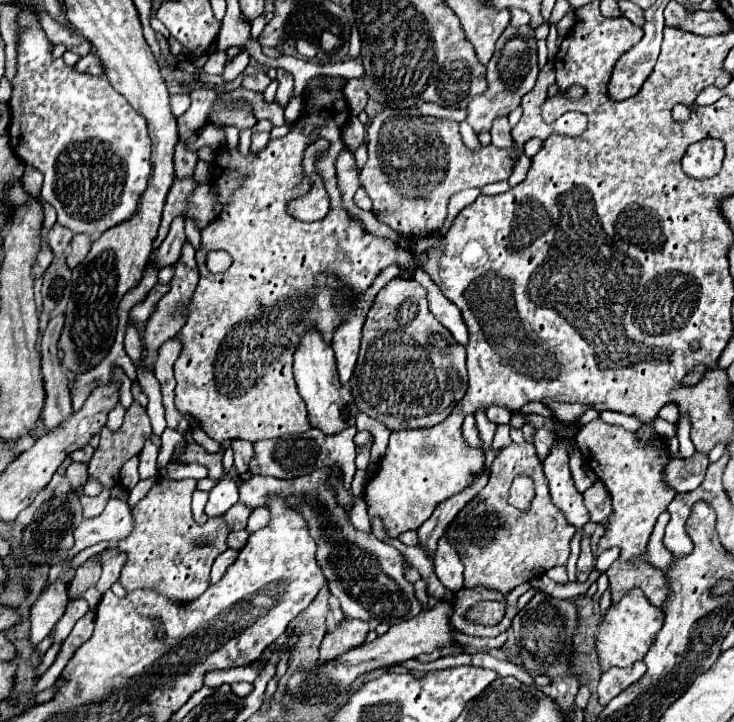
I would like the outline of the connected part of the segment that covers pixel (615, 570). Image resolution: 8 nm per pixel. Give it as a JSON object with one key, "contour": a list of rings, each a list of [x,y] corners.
{"contour":[[[616,560],[608,568],[612,604],[616,604],[632,588],[642,588],[650,604],[662,606],[670,598],[670,588],[664,580],[664,574],[646,562],[620,562]]]}

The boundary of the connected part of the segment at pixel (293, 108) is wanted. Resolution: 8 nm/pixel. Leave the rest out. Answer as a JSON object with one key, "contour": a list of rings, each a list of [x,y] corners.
{"contour":[[[298,95],[290,100],[288,105],[284,109],[286,125],[289,125],[290,122],[295,121],[299,117],[301,113],[301,104],[303,109],[304,106],[303,95]]]}

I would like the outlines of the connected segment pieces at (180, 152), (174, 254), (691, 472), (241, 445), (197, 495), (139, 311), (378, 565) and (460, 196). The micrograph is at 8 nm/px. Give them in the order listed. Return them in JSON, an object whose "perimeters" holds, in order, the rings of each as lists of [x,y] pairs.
{"perimeters":[[[[178,142],[176,146],[176,154],[174,154],[174,168],[176,168],[176,176],[178,178],[192,178],[194,170],[196,170],[196,162],[198,162],[198,154],[190,152],[184,148],[182,142]]],[[[176,218],[170,226],[170,232],[168,236],[164,238],[164,242],[160,244],[160,248],[156,248],[150,256],[150,262],[146,264],[146,268],[154,268],[154,270],[160,270],[164,266],[170,266],[178,260],[180,256],[180,248],[186,240],[186,234],[184,234],[184,218]]],[[[698,452],[688,460],[671,457],[662,472],[662,478],[676,492],[688,492],[694,490],[704,480],[706,468],[708,468],[708,456]]],[[[232,440],[232,450],[234,450],[234,468],[240,474],[246,474],[254,454],[254,444],[248,440]]],[[[196,490],[192,495],[192,514],[198,524],[206,524],[208,516],[204,514],[204,504],[208,500],[208,492]]],[[[170,284],[154,286],[150,293],[148,293],[146,299],[133,306],[130,310],[130,319],[136,323],[147,322],[154,311],[154,306],[157,305],[160,298],[162,298],[169,289]]],[[[330,468],[316,470],[308,476],[298,476],[290,480],[252,476],[250,480],[238,480],[240,502],[248,508],[266,506],[266,498],[274,492],[278,496],[286,496],[288,504],[298,508],[308,522],[310,536],[318,544],[318,562],[328,578],[330,592],[340,600],[342,612],[348,618],[360,618],[370,622],[372,626],[386,622],[398,624],[408,620],[420,612],[420,604],[414,598],[414,588],[404,580],[404,556],[380,542],[374,534],[356,532],[350,524],[346,512],[336,504],[334,492],[326,488]]],[[[472,188],[463,190],[451,196],[448,203],[448,214],[446,220],[440,228],[439,232],[443,233],[440,235],[445,235],[455,220],[456,216],[463,210],[466,206],[469,206],[476,200],[476,198],[481,194],[479,188]]]]}

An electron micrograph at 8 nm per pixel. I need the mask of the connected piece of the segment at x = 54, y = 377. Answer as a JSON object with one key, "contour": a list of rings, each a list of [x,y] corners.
{"contour":[[[64,314],[50,318],[48,328],[42,334],[42,378],[46,390],[46,404],[42,420],[48,430],[58,428],[66,416],[72,414],[72,400],[68,392],[68,376],[62,372],[58,362],[58,336],[62,332]]]}

